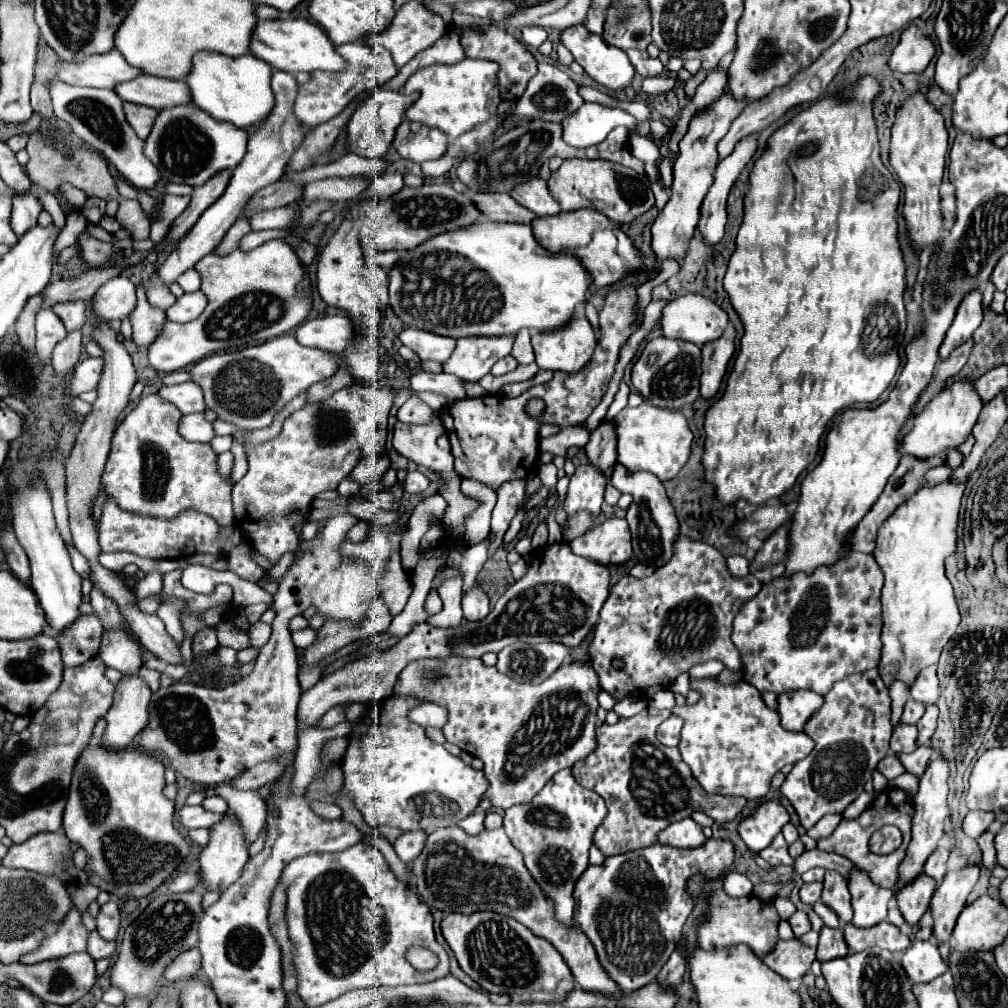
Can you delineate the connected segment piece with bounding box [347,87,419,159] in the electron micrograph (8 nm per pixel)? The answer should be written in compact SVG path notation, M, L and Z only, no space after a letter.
M377 89L365 103L361 103L349 125L347 125L347 135L349 135L349 147L353 153L369 157L369 159L377 159L383 157L395 137L395 129L399 127L399 123L405 119L405 109L419 97L419 93L411 93L411 95L403 95L395 89Z

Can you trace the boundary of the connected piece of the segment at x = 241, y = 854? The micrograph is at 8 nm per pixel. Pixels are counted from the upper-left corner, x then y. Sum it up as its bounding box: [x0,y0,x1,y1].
[199,815,249,891]

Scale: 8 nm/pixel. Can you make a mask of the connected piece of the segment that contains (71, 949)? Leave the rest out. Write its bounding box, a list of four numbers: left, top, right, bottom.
[19,903,87,965]

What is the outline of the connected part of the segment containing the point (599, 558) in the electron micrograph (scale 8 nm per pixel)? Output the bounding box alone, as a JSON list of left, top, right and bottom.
[569,519,633,565]

